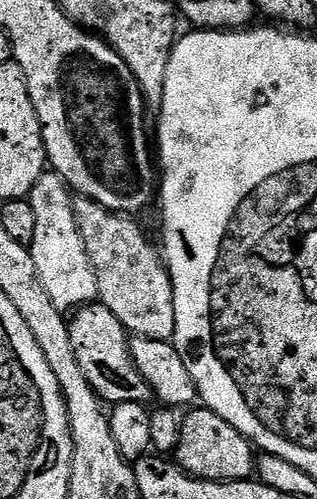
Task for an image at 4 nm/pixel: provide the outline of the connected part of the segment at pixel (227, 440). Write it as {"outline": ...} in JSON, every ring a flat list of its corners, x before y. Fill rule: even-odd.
{"outline":[[194,406,185,413,182,433,178,436,176,463,183,472,199,480,249,480,256,472,256,448,236,426,224,422,211,408]]}

